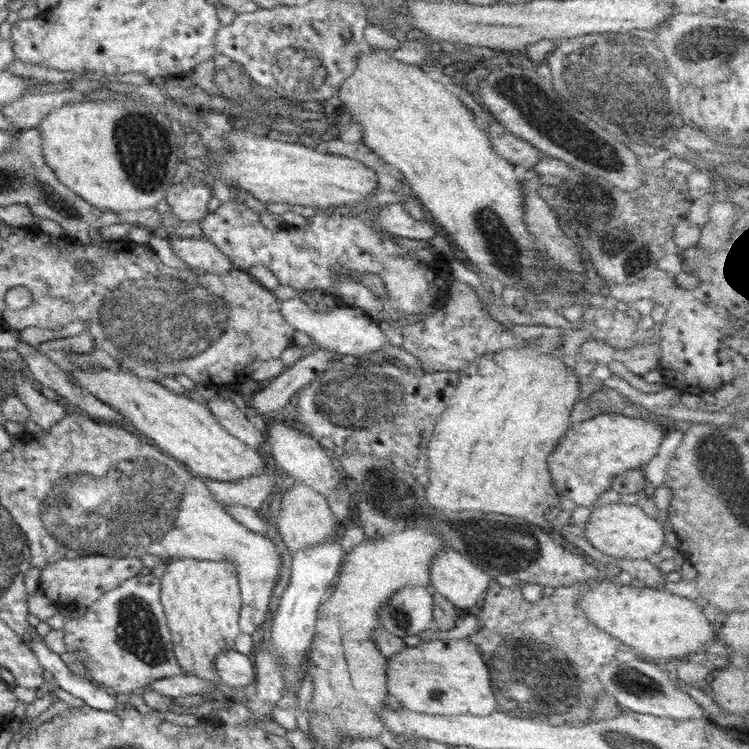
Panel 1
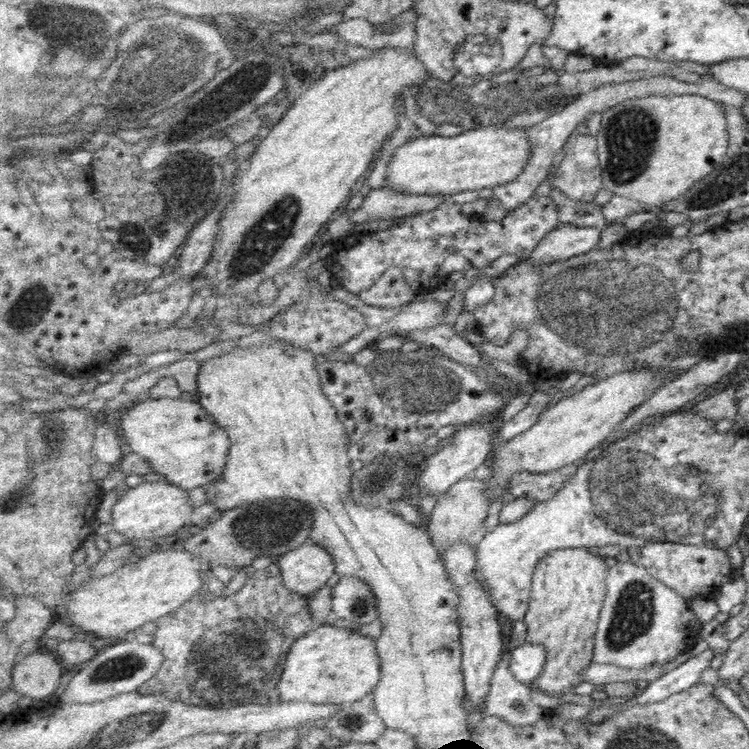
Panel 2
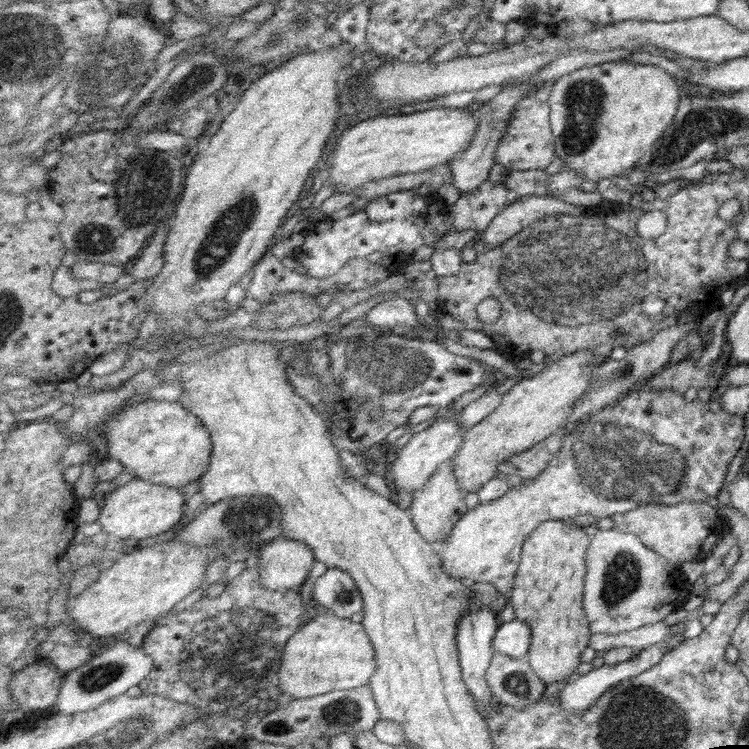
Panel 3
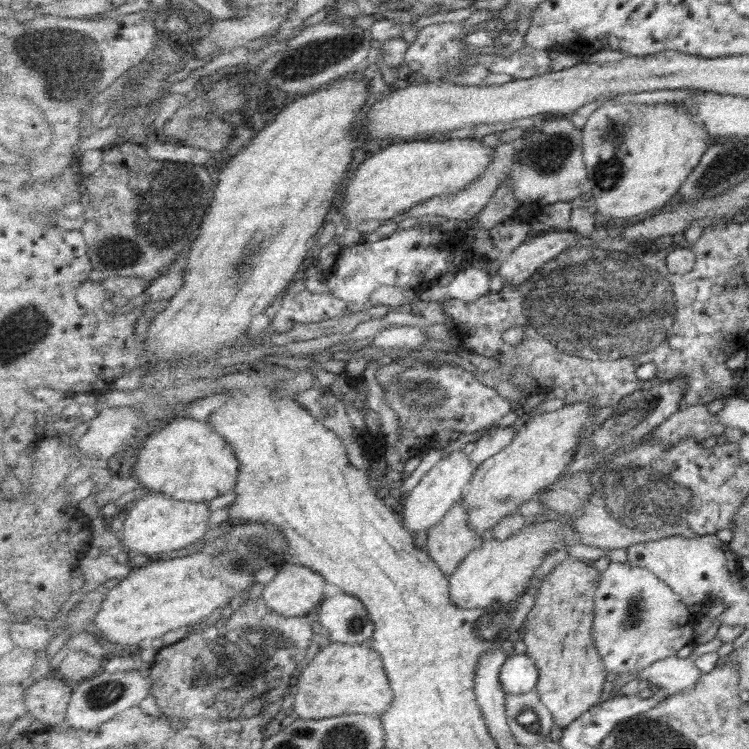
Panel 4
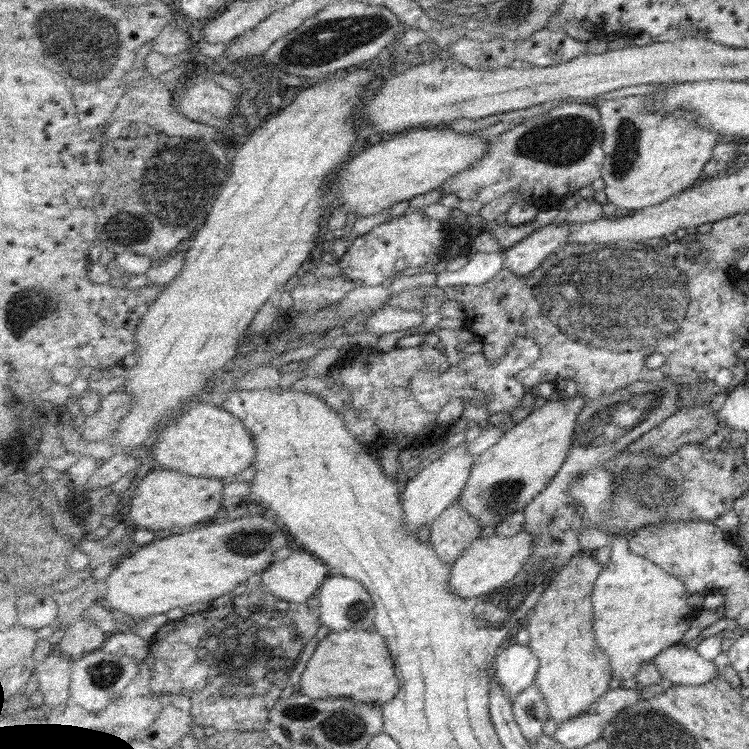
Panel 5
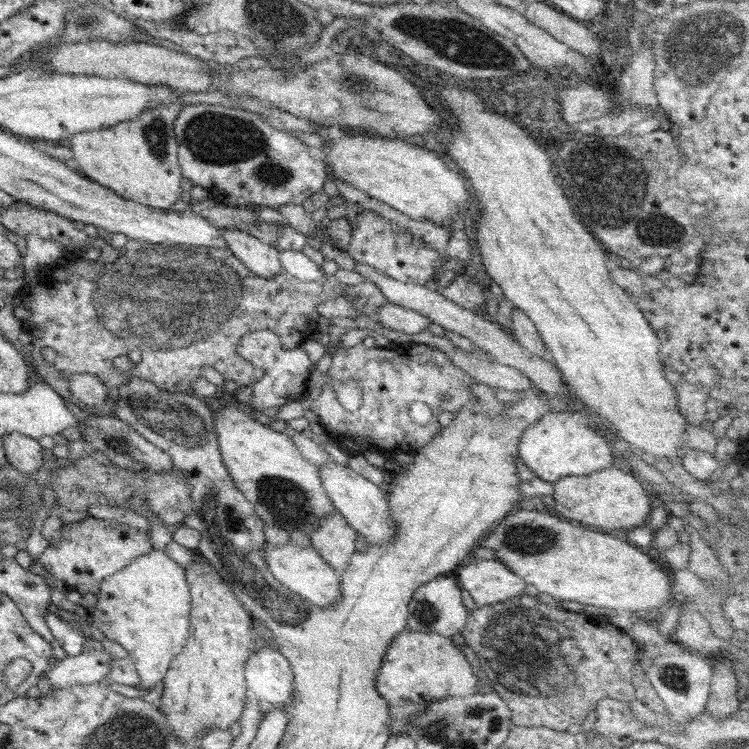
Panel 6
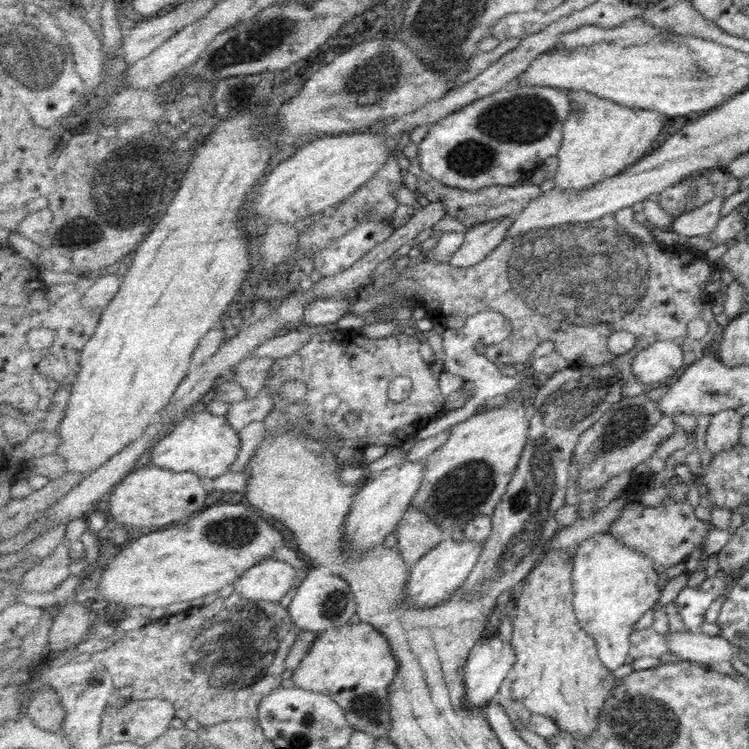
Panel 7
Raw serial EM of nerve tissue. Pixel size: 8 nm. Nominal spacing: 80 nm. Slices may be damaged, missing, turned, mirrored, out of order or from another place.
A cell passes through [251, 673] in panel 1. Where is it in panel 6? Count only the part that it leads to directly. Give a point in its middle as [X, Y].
[268, 679]

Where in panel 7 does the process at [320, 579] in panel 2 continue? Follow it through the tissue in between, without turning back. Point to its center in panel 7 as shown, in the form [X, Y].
[271, 581]

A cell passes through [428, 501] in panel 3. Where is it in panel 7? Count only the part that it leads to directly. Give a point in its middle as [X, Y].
[418, 534]

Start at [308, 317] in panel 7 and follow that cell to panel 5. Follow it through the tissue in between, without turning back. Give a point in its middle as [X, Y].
[389, 320]

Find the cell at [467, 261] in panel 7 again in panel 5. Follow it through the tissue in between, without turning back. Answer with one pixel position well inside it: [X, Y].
[524, 258]

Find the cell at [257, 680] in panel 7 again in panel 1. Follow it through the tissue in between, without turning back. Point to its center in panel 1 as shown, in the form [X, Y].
[542, 658]

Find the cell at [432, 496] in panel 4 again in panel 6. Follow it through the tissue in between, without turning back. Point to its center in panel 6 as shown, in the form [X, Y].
[362, 505]

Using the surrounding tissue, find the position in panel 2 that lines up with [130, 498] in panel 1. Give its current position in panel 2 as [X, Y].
[639, 486]

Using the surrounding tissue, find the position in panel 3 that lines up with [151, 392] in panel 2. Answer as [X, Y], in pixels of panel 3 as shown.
[124, 394]

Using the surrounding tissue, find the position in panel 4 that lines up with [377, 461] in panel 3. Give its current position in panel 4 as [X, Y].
[395, 486]

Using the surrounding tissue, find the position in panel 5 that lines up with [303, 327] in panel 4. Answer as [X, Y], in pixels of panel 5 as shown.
[314, 308]

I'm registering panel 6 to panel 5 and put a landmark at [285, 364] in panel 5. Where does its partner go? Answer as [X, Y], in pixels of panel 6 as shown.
[498, 364]

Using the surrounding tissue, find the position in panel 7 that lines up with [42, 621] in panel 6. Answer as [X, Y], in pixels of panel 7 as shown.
[717, 592]

